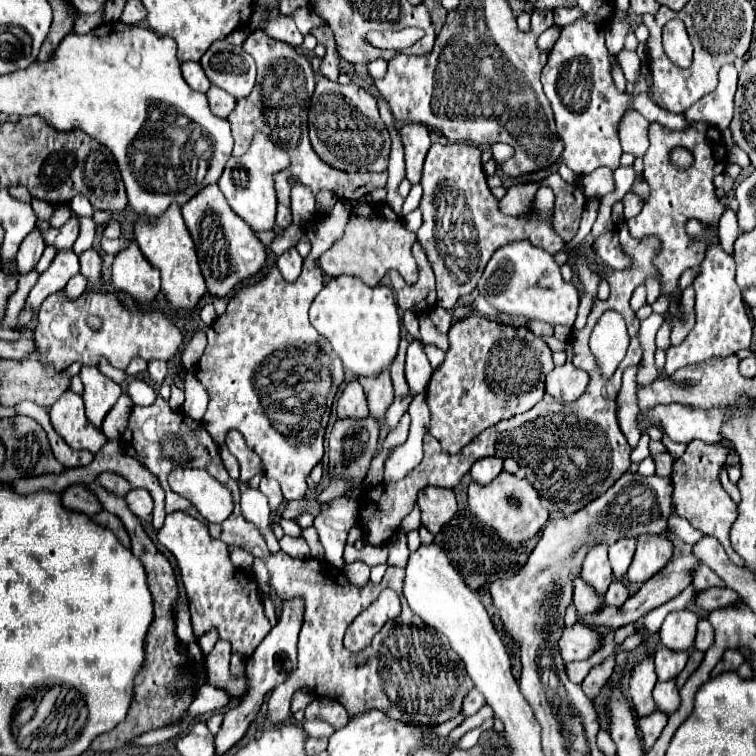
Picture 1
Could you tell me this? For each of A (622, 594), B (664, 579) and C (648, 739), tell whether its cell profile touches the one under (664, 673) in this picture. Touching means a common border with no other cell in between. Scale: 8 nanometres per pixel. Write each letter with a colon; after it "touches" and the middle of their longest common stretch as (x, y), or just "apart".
A: apart
B: apart
C: apart

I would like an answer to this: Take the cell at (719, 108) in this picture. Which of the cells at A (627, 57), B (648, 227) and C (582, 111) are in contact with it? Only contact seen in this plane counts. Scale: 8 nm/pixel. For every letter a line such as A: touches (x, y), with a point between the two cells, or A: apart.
A: apart
B: touches (704, 121)
C: touches (686, 118)

